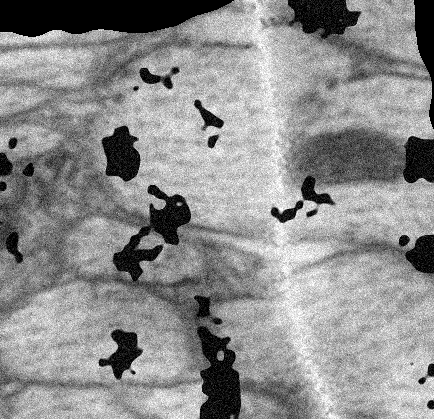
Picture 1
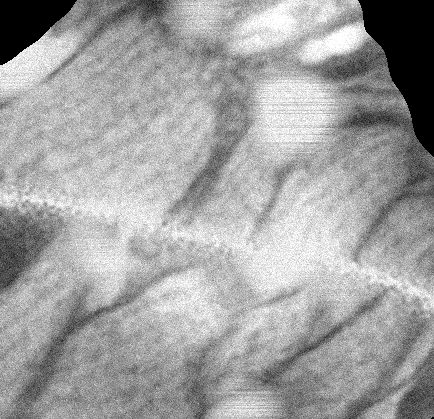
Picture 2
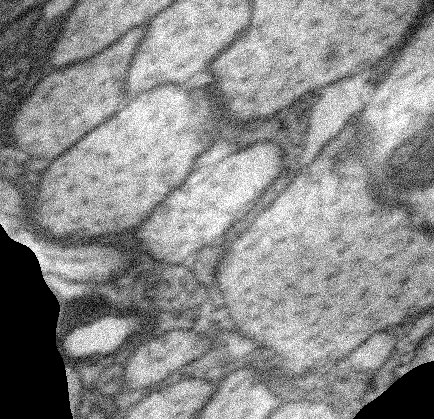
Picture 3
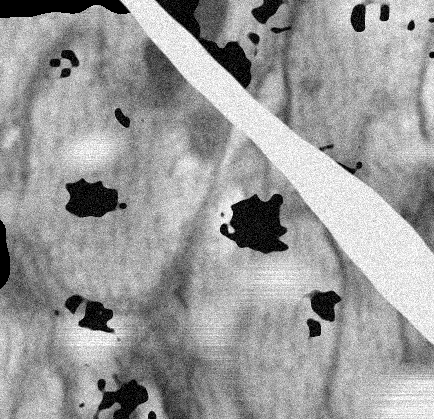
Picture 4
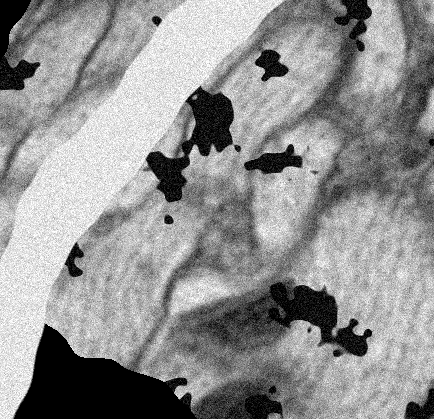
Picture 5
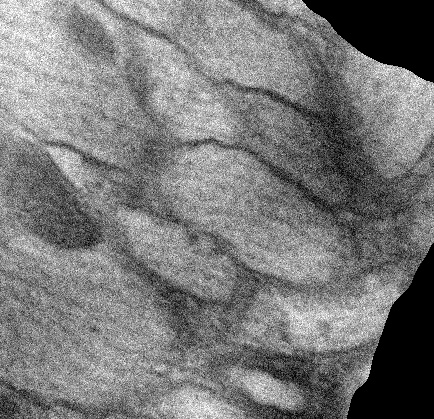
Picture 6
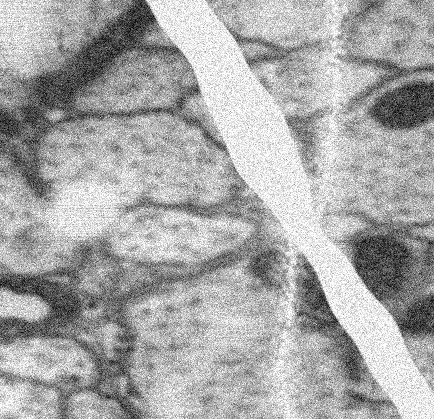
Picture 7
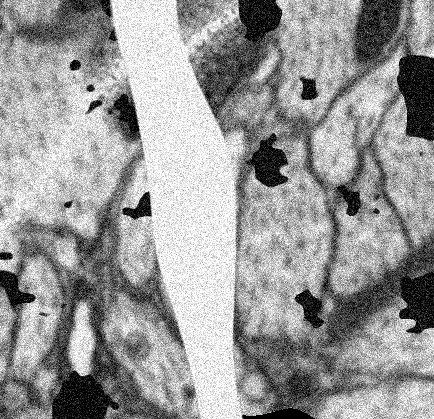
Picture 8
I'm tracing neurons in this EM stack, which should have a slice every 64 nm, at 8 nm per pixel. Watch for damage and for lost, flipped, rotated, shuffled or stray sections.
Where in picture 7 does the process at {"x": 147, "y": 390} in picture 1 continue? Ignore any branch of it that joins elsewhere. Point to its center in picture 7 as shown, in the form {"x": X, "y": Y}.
{"x": 290, "y": 85}

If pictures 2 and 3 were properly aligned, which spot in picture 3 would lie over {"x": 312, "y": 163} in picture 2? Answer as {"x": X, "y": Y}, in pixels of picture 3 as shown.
{"x": 117, "y": 214}

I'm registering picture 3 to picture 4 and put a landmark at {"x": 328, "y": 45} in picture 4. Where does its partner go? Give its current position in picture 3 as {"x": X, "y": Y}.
{"x": 368, "y": 15}

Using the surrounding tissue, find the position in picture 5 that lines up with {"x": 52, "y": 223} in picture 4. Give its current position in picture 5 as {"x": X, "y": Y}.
{"x": 424, "y": 290}

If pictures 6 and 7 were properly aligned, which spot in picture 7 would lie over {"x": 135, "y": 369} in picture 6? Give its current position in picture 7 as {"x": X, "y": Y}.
{"x": 127, "y": 355}

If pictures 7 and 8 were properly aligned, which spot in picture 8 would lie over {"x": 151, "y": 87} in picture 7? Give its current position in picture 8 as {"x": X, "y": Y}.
{"x": 367, "y": 244}

